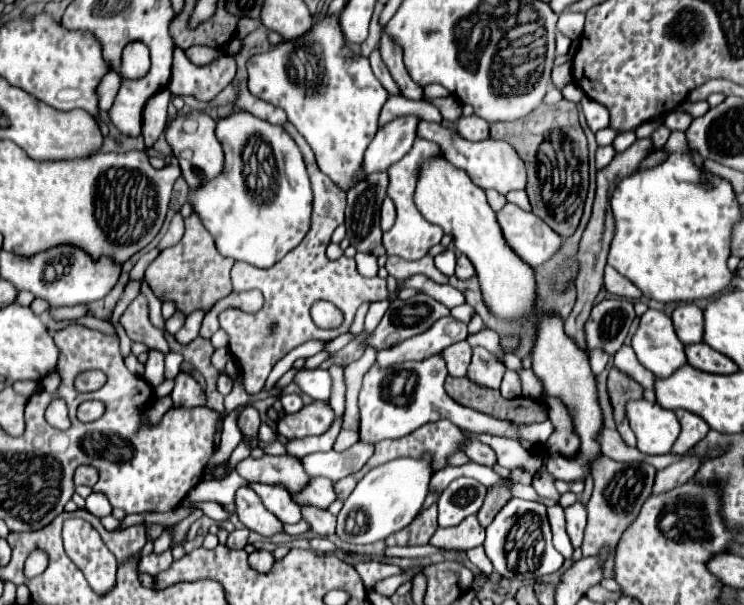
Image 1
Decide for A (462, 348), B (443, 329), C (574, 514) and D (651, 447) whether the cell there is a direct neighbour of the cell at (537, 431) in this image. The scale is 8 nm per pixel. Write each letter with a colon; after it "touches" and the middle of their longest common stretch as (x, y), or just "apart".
A: touches (445, 363)
B: touches (406, 361)
C: apart
D: apart

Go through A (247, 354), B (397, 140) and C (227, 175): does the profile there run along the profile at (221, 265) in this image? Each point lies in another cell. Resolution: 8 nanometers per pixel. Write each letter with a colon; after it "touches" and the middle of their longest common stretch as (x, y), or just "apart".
A: touches (230, 276)
B: apart
C: touches (212, 238)

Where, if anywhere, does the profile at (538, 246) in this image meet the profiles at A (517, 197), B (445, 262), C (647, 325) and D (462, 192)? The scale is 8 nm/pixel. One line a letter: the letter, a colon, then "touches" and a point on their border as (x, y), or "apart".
A: touches (519, 206)
B: apart
C: apart
D: touches (508, 243)

